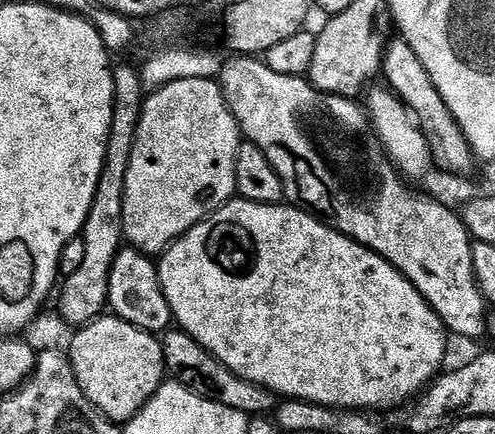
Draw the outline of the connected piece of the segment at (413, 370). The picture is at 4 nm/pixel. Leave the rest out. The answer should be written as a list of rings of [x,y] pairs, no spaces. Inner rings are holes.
[[[249,203],[247,209],[249,219],[244,219],[241,215],[232,219],[225,209],[214,211],[210,218],[195,224],[188,233],[182,235],[159,259],[161,287],[170,303],[176,326],[195,341],[199,341],[203,349],[207,349],[218,361],[227,365],[231,373],[252,383],[258,383],[274,395],[285,399],[302,399],[324,407],[373,409],[369,407],[393,407],[396,403],[407,402],[442,370],[441,362],[445,359],[445,335],[447,336],[445,322],[436,315],[433,306],[417,292],[413,282],[402,271],[392,267],[383,256],[376,255],[371,248],[357,243],[308,211],[302,211],[292,205],[271,203]],[[181,270],[190,275],[185,284],[177,283],[181,279]]]

